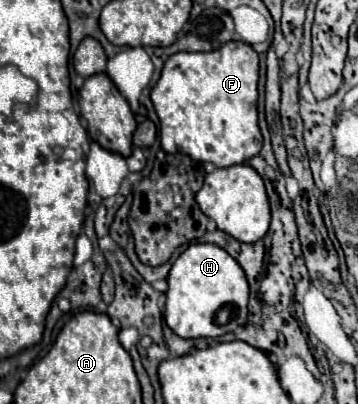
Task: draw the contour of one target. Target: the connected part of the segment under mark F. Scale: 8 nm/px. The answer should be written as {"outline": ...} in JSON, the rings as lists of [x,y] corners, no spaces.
{"outline":[[[229,41],[207,53],[175,53],[151,89],[159,117],[159,141],[165,153],[187,153],[195,161],[213,161],[217,167],[245,163],[261,151],[257,125],[259,57],[251,45]]]}

